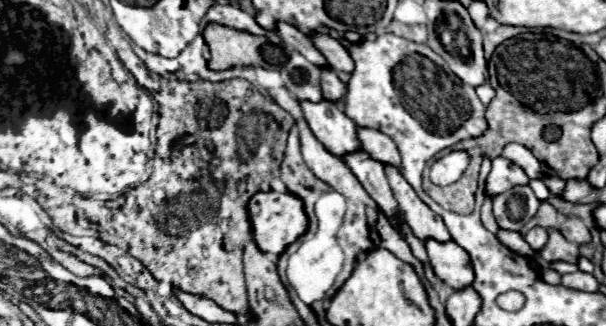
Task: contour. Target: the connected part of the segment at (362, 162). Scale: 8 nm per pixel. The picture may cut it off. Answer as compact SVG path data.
M358 149L344 155L344 163L352 169L352 173L358 177L362 187L370 193L370 197L380 205L380 209L388 215L392 225L396 225L398 219L398 207L396 199L392 197L388 179L384 175L384 167L380 161L372 159L366 151Z

